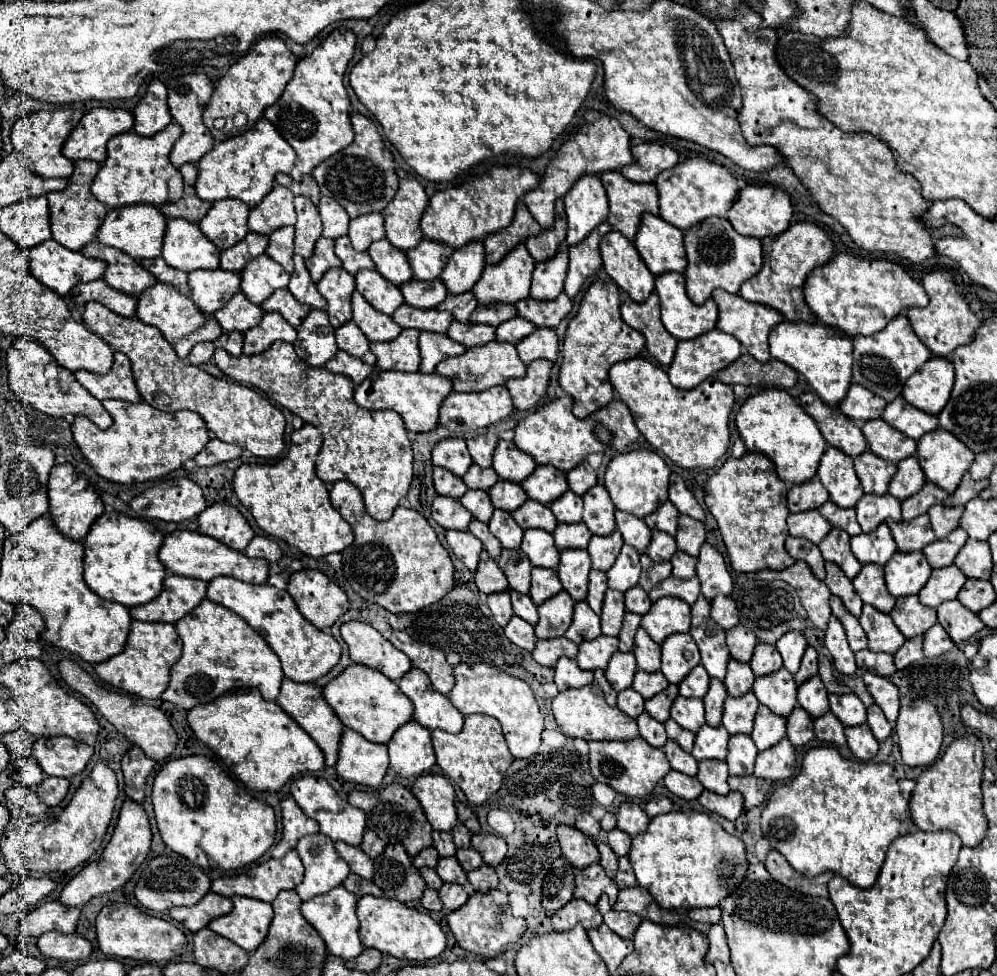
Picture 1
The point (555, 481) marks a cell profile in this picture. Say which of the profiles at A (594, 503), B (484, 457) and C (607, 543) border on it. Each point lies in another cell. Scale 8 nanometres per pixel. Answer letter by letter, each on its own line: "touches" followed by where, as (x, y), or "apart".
A: apart
B: apart
C: apart

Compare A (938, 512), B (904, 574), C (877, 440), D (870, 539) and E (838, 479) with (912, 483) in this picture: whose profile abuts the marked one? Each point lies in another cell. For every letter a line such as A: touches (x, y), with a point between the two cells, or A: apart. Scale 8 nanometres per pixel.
A: apart
B: apart
C: touches (905, 457)
D: apart
E: apart

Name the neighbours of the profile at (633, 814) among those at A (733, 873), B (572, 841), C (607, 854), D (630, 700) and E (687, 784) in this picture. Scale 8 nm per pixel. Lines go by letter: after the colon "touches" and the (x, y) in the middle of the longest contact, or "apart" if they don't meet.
A: touches (644, 830)
B: apart
C: apart
D: apart
E: apart

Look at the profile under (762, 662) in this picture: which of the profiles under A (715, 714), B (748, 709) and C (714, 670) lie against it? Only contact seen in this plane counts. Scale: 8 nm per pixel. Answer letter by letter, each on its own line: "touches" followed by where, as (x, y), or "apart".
A: apart
B: apart
C: apart

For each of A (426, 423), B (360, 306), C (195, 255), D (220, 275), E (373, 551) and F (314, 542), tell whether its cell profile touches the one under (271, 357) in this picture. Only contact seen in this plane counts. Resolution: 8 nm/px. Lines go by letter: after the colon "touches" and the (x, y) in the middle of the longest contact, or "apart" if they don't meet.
A: touches (379, 409)
B: apart
C: apart
D: apart
E: touches (363, 501)
F: touches (319, 451)

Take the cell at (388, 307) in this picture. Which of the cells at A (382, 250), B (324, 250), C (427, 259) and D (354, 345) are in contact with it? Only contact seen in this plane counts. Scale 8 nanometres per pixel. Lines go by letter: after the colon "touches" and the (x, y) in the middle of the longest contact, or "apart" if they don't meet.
A: touches (386, 278)
B: apart
C: apart
D: apart

